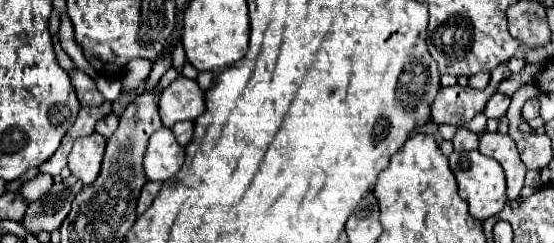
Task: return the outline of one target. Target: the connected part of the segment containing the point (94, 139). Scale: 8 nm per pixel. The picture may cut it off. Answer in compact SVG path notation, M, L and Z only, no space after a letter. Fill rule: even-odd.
M97 133L75 141L75 145L69 153L69 169L81 183L91 185L97 179L97 175L101 171L105 145L107 145L105 137L101 137Z

